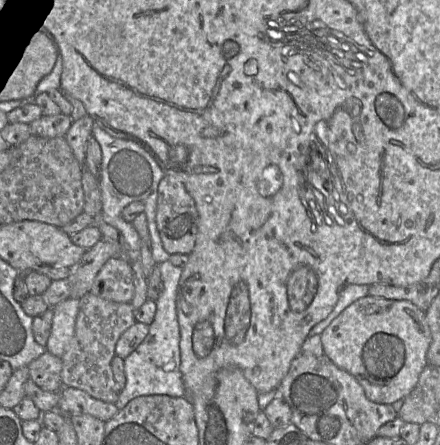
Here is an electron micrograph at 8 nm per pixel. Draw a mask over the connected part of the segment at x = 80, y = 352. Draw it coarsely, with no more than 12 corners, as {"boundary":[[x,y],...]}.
{"boundary":[[79,300],[64,387],[114,403],[111,361],[131,303]]}

